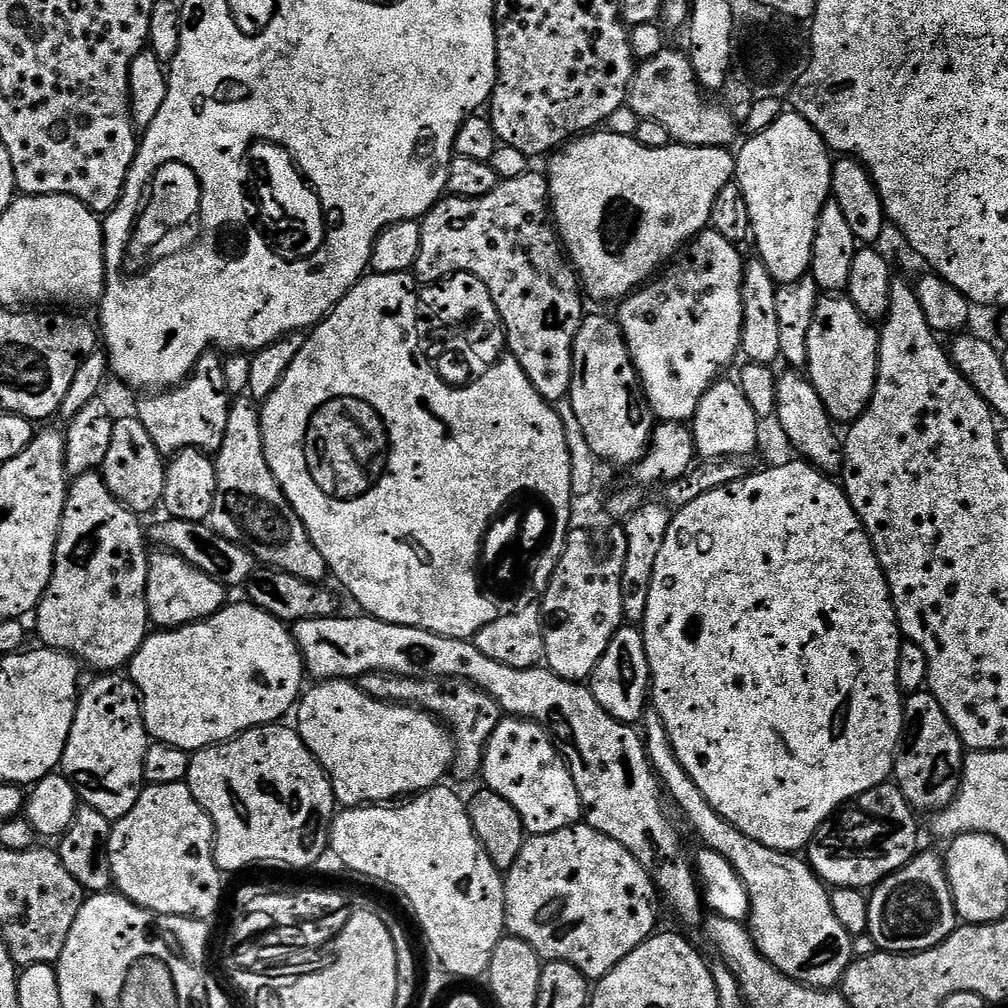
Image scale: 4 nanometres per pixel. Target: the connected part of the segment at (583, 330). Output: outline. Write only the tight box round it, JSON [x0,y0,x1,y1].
[568,315,656,467]

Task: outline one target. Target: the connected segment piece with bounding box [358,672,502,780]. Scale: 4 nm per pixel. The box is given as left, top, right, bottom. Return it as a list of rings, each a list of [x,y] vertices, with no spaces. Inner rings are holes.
[[[371,672],[359,677],[358,686],[367,696],[375,700],[386,700],[407,704],[431,712],[450,729],[456,741],[454,776],[460,780],[472,780],[481,775],[484,766],[484,748],[490,734],[500,725],[502,713],[498,702],[483,688],[476,687],[469,680],[455,678],[433,678],[411,680],[408,676],[396,676],[392,672]]]

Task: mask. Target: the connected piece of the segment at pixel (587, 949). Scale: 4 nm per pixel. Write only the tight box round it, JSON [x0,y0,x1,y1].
[504,822,662,982]

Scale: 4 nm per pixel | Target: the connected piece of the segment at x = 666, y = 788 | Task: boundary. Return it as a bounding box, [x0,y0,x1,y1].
[642,710,854,989]

